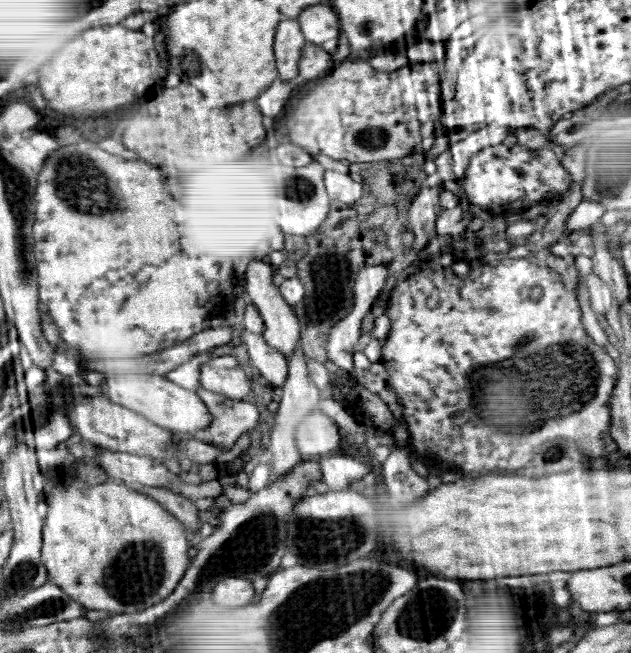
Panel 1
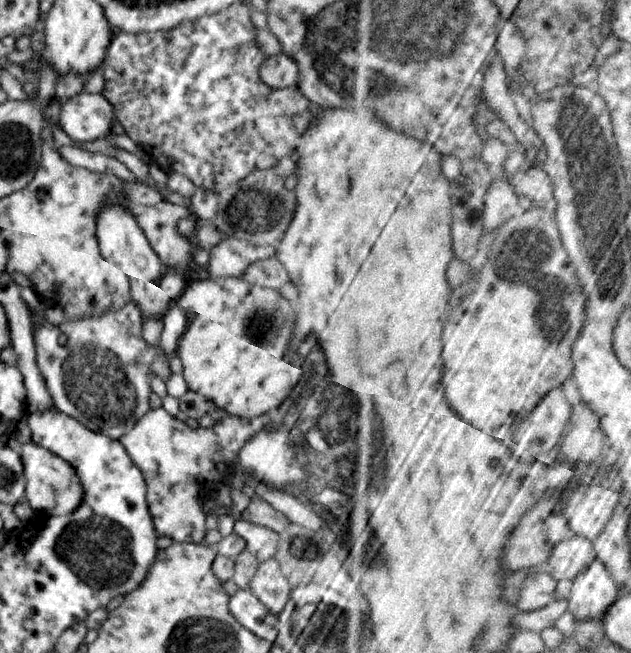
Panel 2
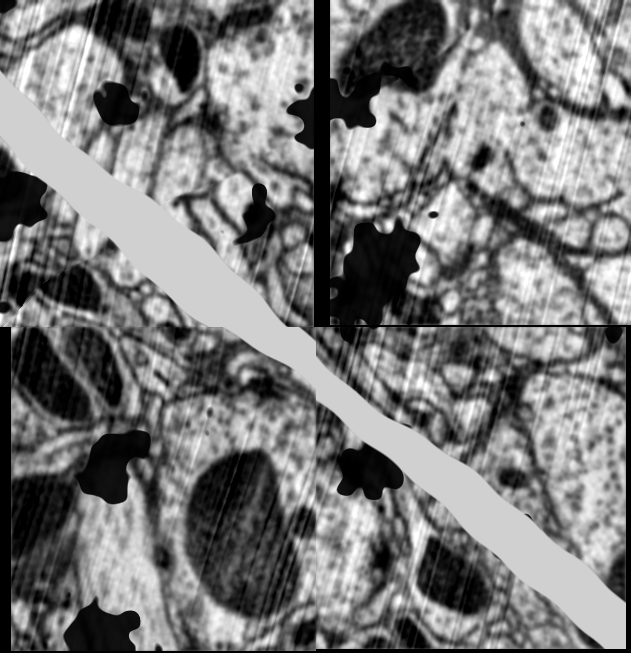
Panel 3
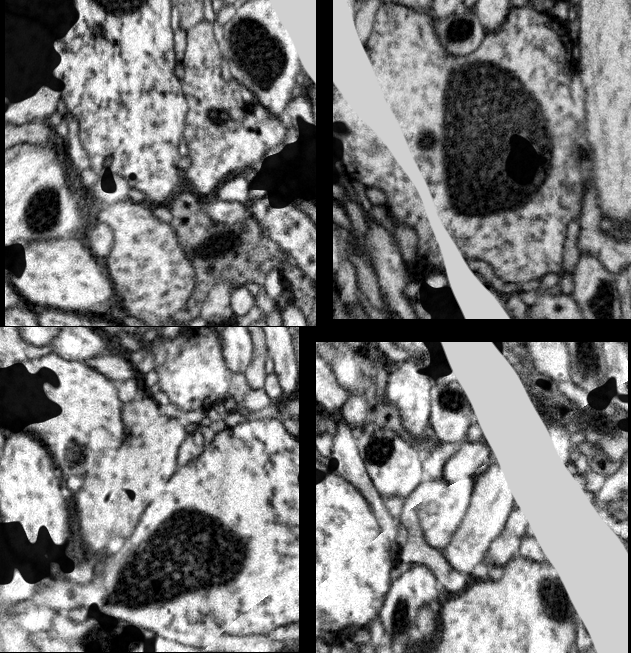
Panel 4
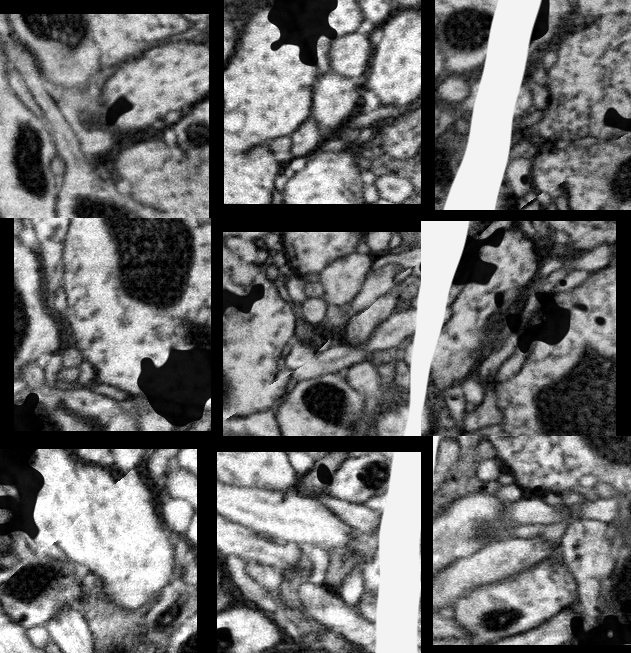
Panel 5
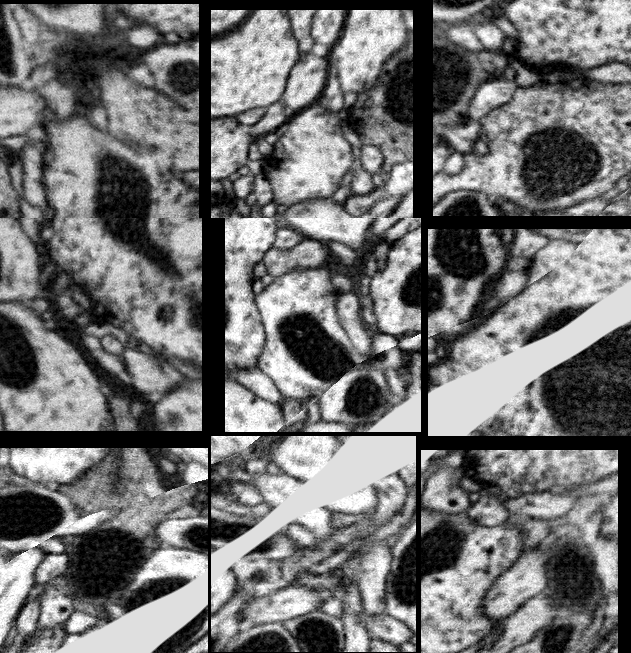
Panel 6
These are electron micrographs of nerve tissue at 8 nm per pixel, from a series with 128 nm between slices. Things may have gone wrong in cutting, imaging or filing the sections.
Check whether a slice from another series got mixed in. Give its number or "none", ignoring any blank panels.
2

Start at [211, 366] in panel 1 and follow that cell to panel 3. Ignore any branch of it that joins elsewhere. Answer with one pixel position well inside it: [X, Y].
[239, 199]

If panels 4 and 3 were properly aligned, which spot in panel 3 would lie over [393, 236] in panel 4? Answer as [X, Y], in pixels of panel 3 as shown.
[310, 418]

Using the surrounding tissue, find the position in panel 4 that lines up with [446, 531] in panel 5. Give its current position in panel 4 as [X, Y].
[578, 364]

